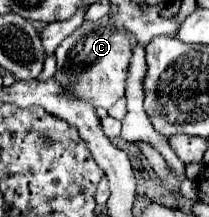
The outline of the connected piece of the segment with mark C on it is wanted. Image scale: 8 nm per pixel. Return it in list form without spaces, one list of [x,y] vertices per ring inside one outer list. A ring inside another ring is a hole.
[[[105,16],[95,22],[93,20],[83,22],[83,26],[77,28],[77,32],[73,32],[73,36],[65,38],[59,44],[55,56],[57,56],[55,78],[65,90],[85,100],[93,100],[95,106],[103,108],[113,106],[125,94],[125,80],[131,60],[131,42],[125,32],[117,30],[111,16]]]

